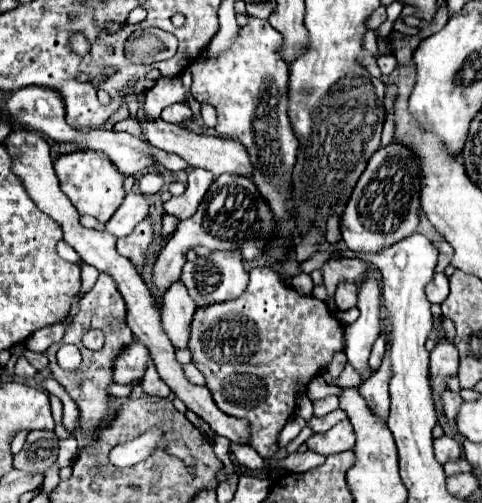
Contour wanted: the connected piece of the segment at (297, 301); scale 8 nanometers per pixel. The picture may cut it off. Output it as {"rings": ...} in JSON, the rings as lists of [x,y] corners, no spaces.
{"rings":[[[255,266],[249,276],[249,286],[237,300],[211,304],[195,312],[189,350],[193,354],[193,364],[205,374],[207,388],[219,410],[249,420],[249,446],[255,448],[261,458],[271,458],[279,450],[279,432],[295,412],[295,396],[299,396],[301,388],[321,374],[333,356],[345,348],[345,334],[335,316],[327,312],[325,302],[297,294],[279,274],[269,268],[265,270],[265,266]]]}

